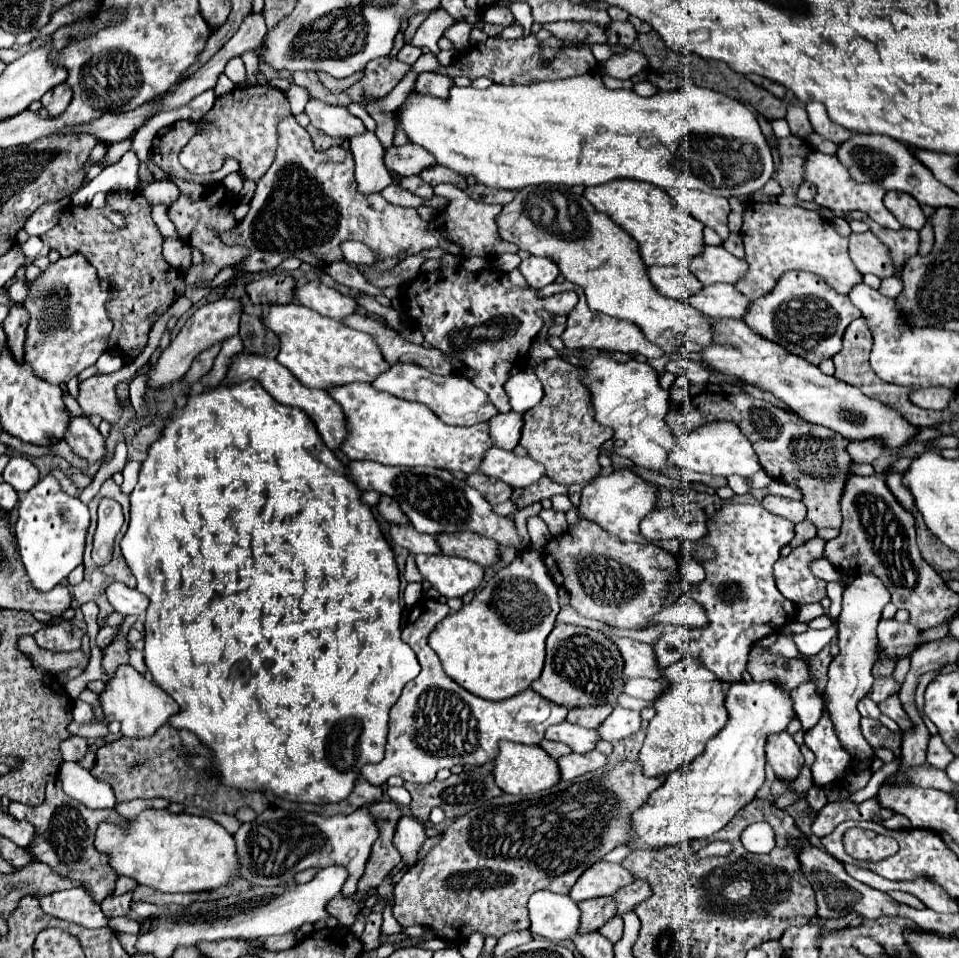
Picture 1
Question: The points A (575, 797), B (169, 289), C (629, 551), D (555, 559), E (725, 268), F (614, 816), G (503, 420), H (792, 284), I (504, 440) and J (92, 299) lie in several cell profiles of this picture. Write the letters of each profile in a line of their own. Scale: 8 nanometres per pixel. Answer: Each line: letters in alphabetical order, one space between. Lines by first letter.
A F
B
C D
E
G I
H
J

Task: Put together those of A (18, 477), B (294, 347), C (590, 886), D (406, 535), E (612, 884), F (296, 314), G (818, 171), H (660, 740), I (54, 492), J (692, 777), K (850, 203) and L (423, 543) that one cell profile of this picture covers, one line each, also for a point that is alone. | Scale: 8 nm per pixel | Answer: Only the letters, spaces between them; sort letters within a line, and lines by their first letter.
A
B F
C E
D L
G K
H
I
J

